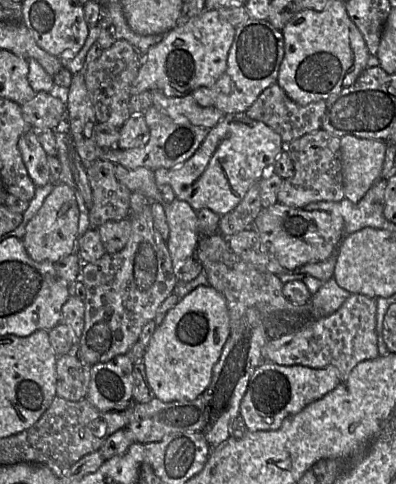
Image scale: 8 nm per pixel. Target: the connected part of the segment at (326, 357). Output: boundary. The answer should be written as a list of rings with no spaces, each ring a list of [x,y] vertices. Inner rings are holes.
[[[351,294],[334,313],[319,318],[310,325],[305,325],[297,331],[270,339],[262,349],[264,361],[280,365],[303,365],[314,369],[333,365],[338,370],[340,381],[345,379],[351,370],[360,362],[375,359],[379,356],[376,332],[376,298],[362,294]]]

